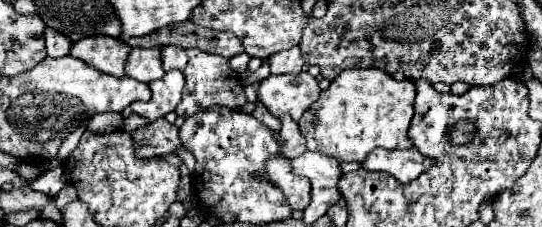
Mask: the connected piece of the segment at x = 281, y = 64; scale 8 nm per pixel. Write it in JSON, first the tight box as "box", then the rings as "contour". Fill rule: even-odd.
{"box":[268,47,304,75],"contour":[[[300,47],[282,51],[282,53],[274,53],[268,61],[270,61],[270,71],[274,75],[280,75],[280,73],[300,73],[304,69]]]}

